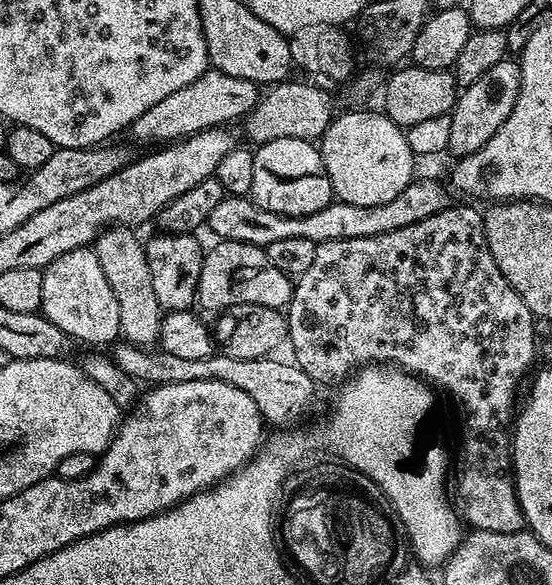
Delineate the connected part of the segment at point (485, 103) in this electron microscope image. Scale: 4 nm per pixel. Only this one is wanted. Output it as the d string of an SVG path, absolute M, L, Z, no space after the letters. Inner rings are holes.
M509 57L498 61L487 73L482 73L474 85L463 88L459 92L456 106L450 114L452 124L450 125L450 141L448 151L453 156L469 155L478 153L498 133L502 121L510 117L510 109L514 109L514 101L518 101L518 89L520 88L520 64L515 58Z

